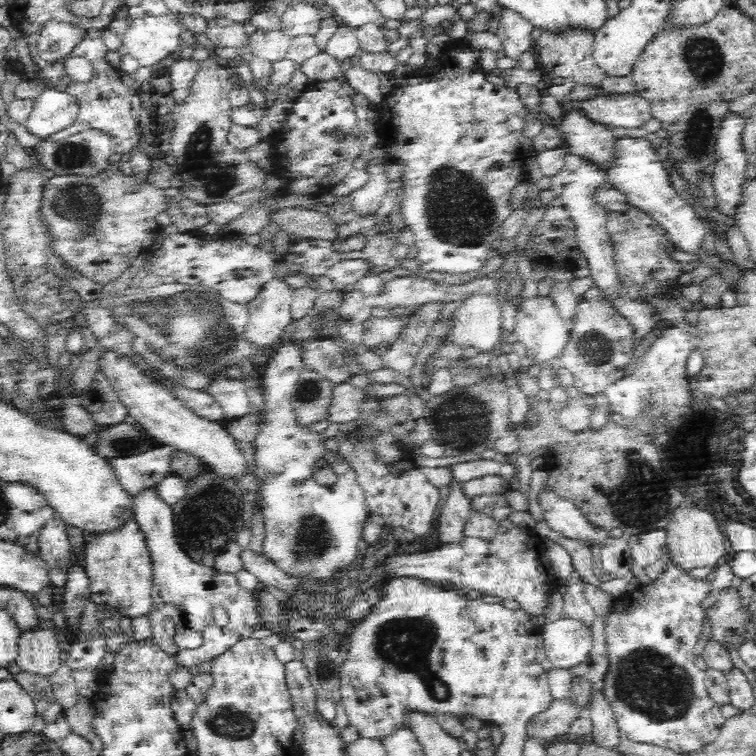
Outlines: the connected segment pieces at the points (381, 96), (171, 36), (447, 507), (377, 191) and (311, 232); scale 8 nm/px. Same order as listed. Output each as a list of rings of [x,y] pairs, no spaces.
[[[356,62],[344,76],[350,88],[357,90],[358,94],[363,94],[376,107],[379,107],[386,100],[386,94],[391,92],[391,88],[382,86],[380,75],[365,70]]]
[[[144,15],[130,19],[129,27],[122,36],[126,54],[134,56],[140,67],[150,68],[172,54],[179,44],[182,25],[173,16]]]
[[[456,479],[448,485],[450,492],[438,518],[440,545],[454,543],[464,538],[464,524],[471,512],[471,499],[462,490],[462,482]]]
[[[370,160],[366,164],[366,171],[369,174],[368,182],[362,188],[349,194],[353,212],[356,212],[359,218],[360,216],[363,218],[376,216],[376,212],[388,192],[388,179],[384,173],[383,160]]]
[[[292,208],[270,214],[270,221],[286,231],[291,237],[302,239],[320,238],[334,240],[337,236],[336,224],[327,214],[320,214],[314,209]]]

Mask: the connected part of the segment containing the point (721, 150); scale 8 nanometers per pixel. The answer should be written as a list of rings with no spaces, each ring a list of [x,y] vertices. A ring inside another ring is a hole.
[[[728,112],[722,120],[720,131],[717,135],[715,156],[716,164],[713,168],[712,184],[716,200],[716,209],[720,217],[726,218],[729,222],[736,220],[736,208],[740,203],[740,194],[742,194],[742,184],[746,180],[746,168],[748,160],[746,159],[746,149],[744,149],[744,130],[746,130],[746,118],[741,114]]]

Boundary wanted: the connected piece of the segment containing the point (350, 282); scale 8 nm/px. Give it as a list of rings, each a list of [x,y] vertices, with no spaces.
[[[362,259],[341,260],[326,270],[326,275],[332,280],[333,292],[337,295],[351,293],[355,288],[355,282],[368,274],[368,263]]]

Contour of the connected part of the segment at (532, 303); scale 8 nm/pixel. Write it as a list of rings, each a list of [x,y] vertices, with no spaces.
[[[548,295],[524,298],[518,305],[515,318],[516,322],[513,328],[515,335],[513,338],[526,346],[526,356],[534,359],[535,365],[541,366],[541,368],[548,367],[551,359],[562,356],[564,346],[568,344],[571,338],[572,324],[560,316],[558,309]]]

